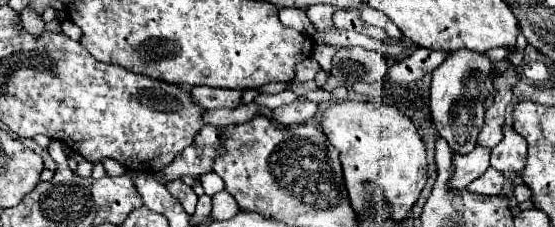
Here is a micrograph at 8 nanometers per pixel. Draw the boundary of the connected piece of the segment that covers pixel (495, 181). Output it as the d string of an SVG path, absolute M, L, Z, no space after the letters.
M489 167L485 175L475 179L467 187L467 191L477 193L477 195L497 195L501 191L501 187L503 187L503 175L499 171L495 171L493 167Z

